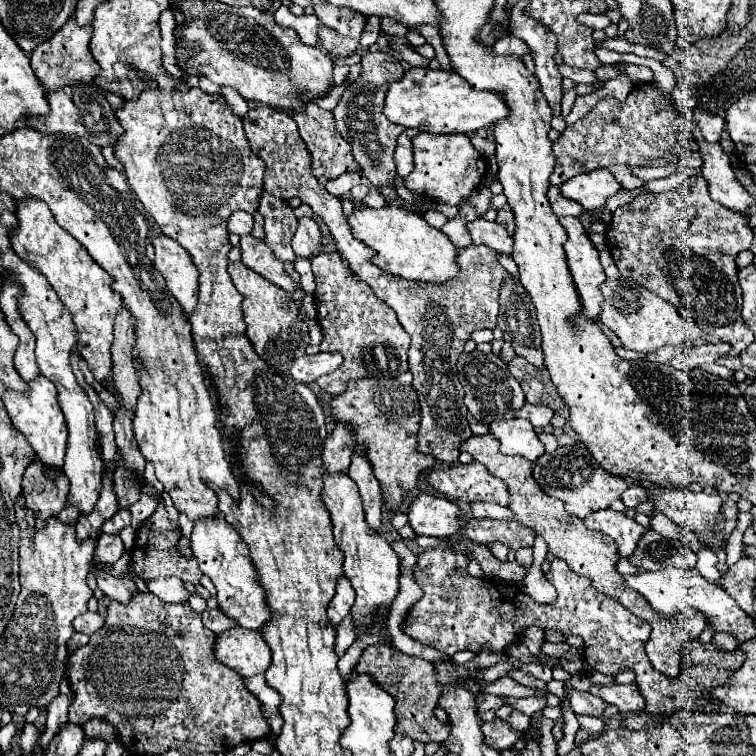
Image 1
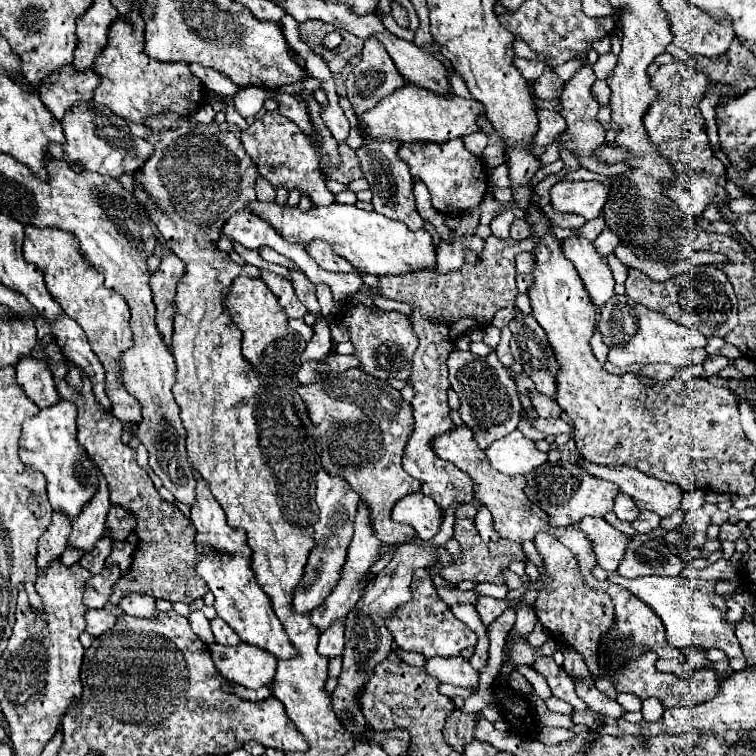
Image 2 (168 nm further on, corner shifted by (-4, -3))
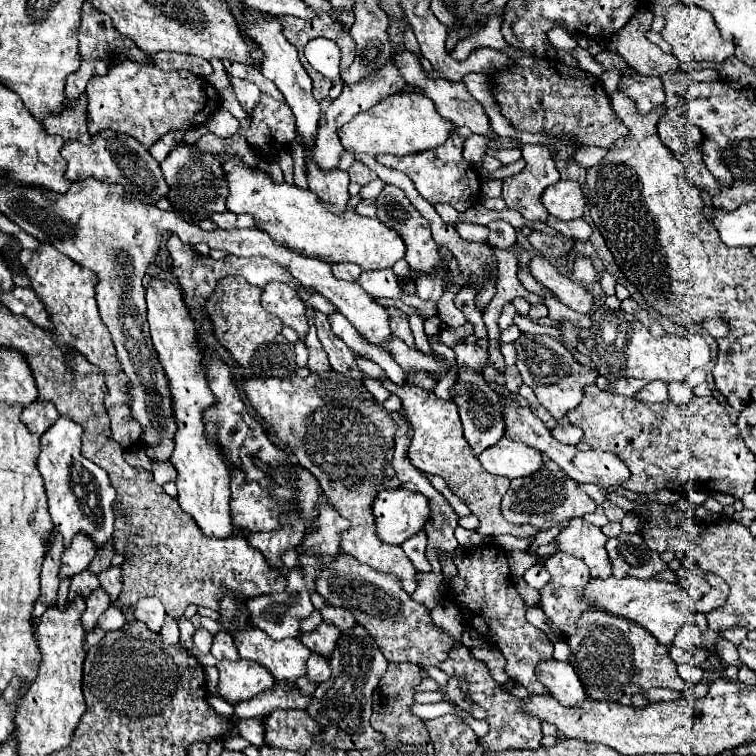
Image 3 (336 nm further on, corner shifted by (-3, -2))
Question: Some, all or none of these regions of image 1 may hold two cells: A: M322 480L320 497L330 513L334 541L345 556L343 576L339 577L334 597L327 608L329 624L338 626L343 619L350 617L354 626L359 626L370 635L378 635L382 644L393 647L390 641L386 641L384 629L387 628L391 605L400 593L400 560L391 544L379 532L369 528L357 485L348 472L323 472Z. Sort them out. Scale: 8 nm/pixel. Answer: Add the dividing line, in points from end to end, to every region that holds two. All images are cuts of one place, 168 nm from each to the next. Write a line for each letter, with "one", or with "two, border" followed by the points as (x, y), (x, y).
A: two, border (343, 576), (349, 580), (351, 587), (355, 591), (354, 600), (348, 613), (349, 616)

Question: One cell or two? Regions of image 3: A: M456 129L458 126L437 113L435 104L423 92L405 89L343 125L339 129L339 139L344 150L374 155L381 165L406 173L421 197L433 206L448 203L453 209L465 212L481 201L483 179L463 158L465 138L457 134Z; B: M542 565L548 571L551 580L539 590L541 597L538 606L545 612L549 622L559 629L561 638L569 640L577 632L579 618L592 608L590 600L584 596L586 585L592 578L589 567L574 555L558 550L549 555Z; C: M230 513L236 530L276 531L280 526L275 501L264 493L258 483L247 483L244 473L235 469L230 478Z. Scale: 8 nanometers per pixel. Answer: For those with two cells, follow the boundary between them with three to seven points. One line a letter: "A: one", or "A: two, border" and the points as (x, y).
A: two, border (455, 132), (441, 144), (426, 150), (404, 155), (382, 153), (376, 156)
B: one
C: one

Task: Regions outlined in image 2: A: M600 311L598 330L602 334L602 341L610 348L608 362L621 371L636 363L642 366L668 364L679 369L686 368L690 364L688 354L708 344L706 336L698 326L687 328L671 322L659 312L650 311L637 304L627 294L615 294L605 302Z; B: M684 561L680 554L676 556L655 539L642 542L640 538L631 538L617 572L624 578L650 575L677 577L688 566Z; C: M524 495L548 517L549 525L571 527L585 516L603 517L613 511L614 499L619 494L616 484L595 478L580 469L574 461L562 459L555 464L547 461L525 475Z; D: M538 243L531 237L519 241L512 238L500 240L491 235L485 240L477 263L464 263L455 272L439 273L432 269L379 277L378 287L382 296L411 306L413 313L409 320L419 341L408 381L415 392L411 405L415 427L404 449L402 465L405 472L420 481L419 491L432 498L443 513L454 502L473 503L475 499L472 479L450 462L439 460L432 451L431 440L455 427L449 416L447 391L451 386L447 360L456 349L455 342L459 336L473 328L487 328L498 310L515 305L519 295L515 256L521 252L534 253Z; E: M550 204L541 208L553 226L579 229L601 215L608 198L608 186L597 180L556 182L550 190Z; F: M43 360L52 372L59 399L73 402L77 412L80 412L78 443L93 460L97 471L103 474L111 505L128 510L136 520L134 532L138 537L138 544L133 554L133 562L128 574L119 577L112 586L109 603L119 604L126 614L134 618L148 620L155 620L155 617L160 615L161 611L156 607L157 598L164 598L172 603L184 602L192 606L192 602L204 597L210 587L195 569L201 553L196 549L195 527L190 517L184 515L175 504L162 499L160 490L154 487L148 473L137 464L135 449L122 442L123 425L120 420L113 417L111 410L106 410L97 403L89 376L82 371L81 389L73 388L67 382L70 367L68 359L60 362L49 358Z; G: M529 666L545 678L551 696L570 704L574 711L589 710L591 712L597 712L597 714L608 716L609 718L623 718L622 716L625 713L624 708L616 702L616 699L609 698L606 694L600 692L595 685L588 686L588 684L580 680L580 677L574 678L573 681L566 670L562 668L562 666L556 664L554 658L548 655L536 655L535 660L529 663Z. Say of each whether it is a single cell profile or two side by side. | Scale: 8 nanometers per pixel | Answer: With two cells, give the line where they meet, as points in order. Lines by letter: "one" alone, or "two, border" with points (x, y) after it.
A: one
B: one
C: one
D: one
E: two, border (551, 203), (557, 211), (575, 213), (587, 220)
F: two, border (155, 599), (151, 595), (130, 592), (119, 603)
G: two, border (574, 681), (575, 693), (588, 709)

